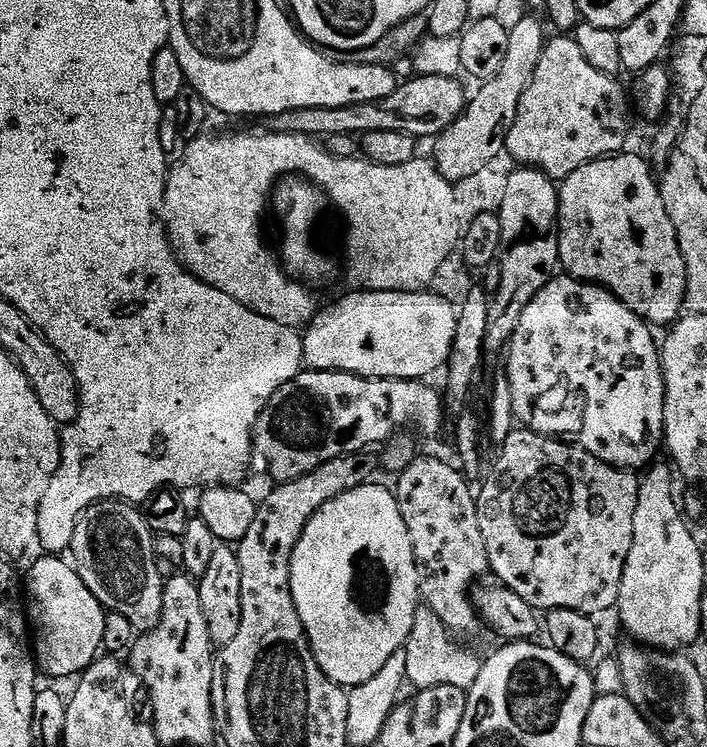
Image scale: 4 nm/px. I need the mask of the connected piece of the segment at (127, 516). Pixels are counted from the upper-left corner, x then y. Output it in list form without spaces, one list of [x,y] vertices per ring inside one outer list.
[[[102,500],[90,505],[72,527],[70,560],[76,573],[103,608],[122,614],[140,634],[156,628],[162,614],[165,579],[156,569],[153,543],[153,533],[148,531],[139,511],[119,500]]]

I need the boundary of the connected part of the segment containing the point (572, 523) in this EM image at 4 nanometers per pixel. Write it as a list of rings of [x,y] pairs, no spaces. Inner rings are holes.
[[[527,430],[519,431],[512,432],[505,438],[504,445],[500,448],[500,457],[497,458],[496,465],[493,466],[488,481],[481,486],[480,492],[478,488],[476,496],[478,530],[486,548],[491,575],[496,575],[495,579],[501,585],[513,591],[514,594],[518,594],[523,602],[541,613],[547,614],[554,610],[574,610],[581,612],[584,616],[599,617],[599,612],[604,612],[607,608],[615,609],[616,600],[620,596],[622,574],[634,538],[634,510],[638,504],[641,477],[635,471],[627,468],[610,466],[606,462],[594,458],[594,454],[590,454],[585,448],[577,448],[574,444],[557,440],[555,436],[543,436]]]

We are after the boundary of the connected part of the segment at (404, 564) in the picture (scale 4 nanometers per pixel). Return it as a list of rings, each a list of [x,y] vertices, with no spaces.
[[[369,482],[358,486],[322,505],[314,514],[314,518],[310,518],[308,525],[302,530],[290,566],[288,585],[292,591],[292,601],[298,610],[298,618],[302,622],[304,632],[308,635],[308,645],[312,648],[312,656],[322,671],[328,675],[329,680],[348,690],[358,687],[362,682],[370,682],[370,678],[374,678],[374,674],[382,670],[382,666],[390,660],[394,653],[403,649],[404,643],[410,637],[418,609],[416,563],[414,562],[414,550],[410,546],[410,534],[406,534],[406,522],[402,522],[402,510],[398,510],[395,491],[391,487],[383,488],[382,485],[376,483]]]

